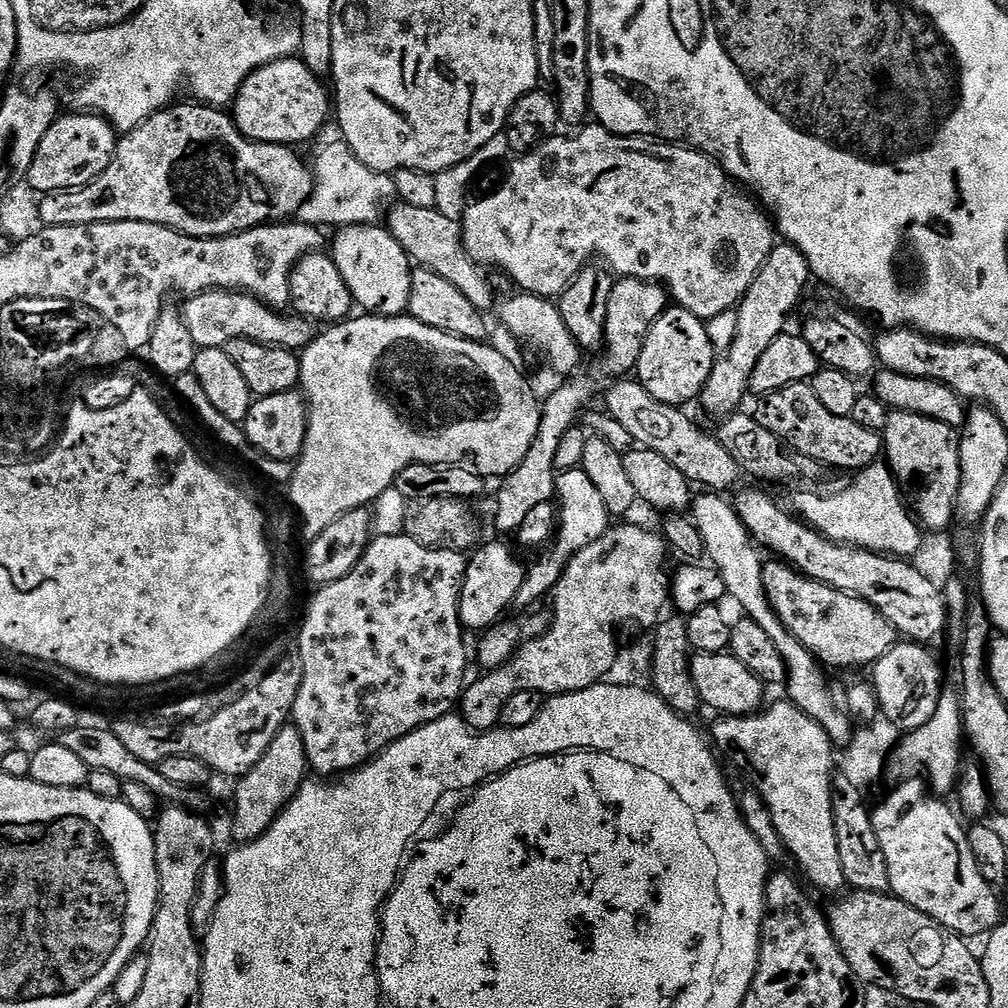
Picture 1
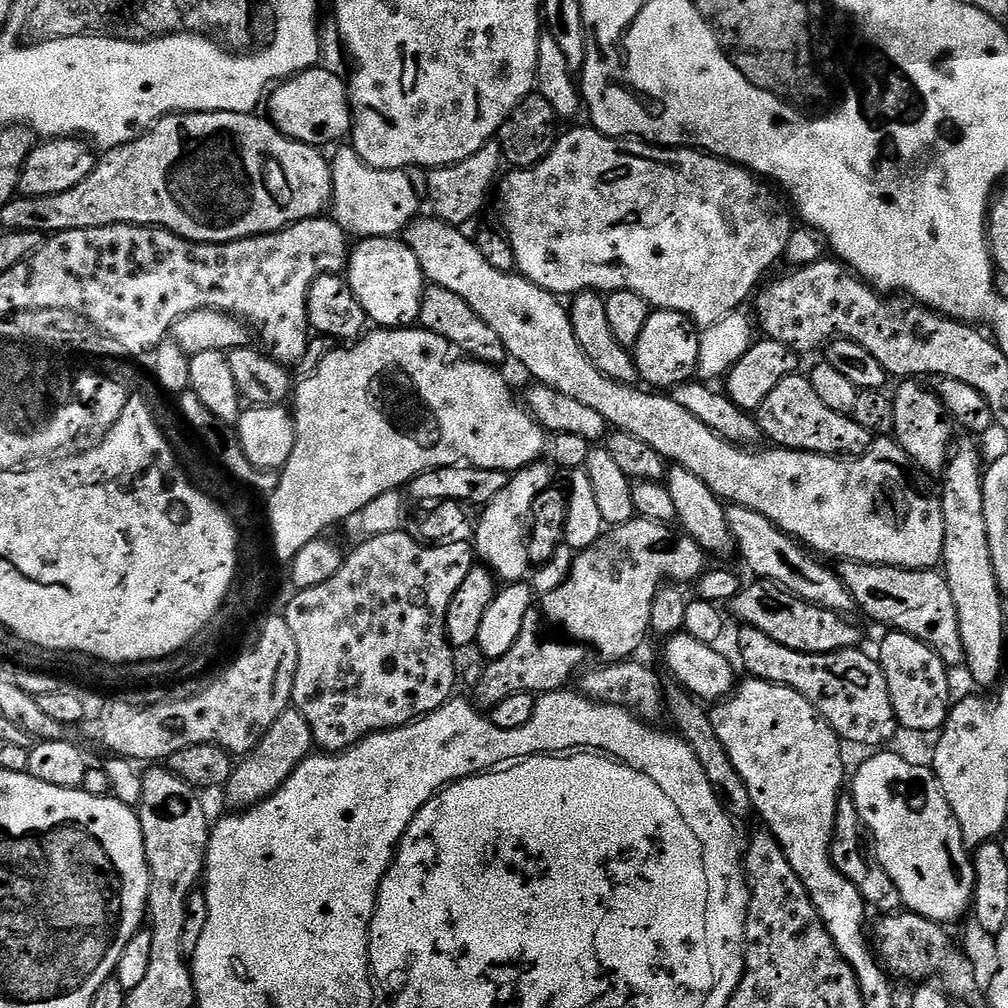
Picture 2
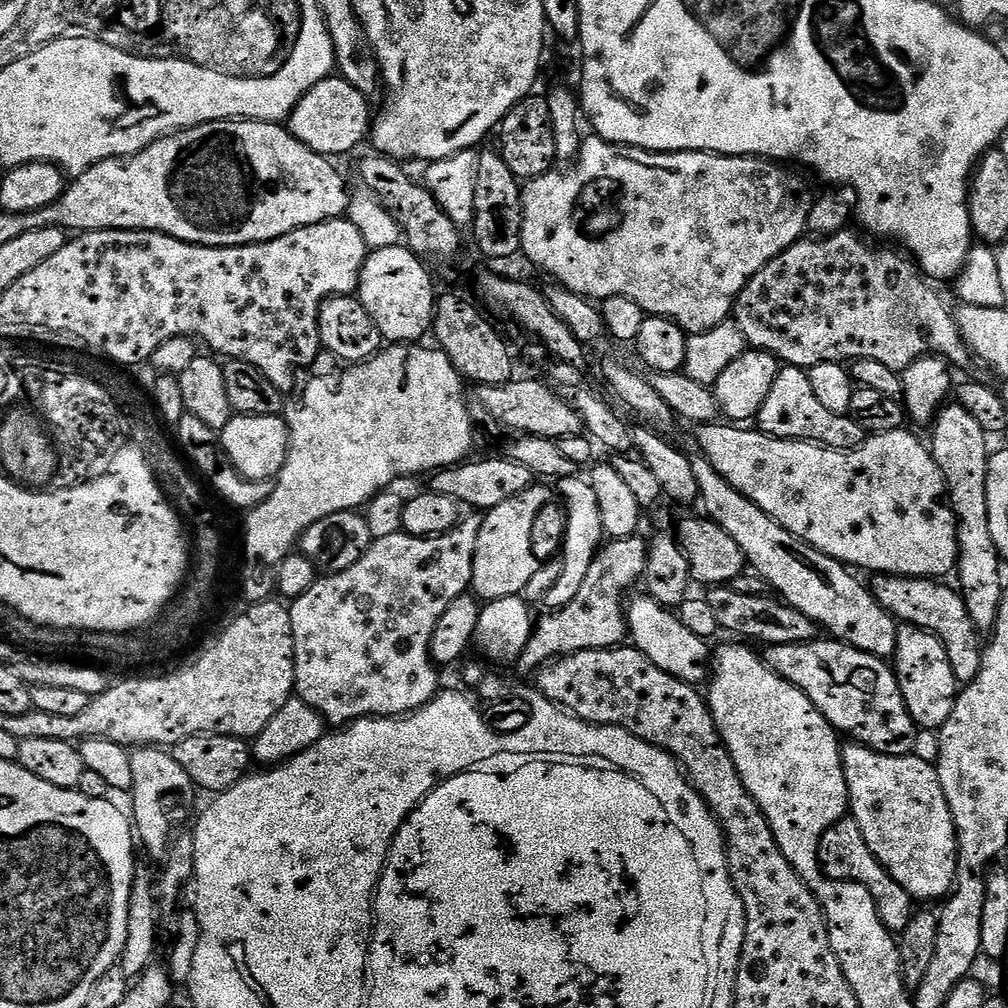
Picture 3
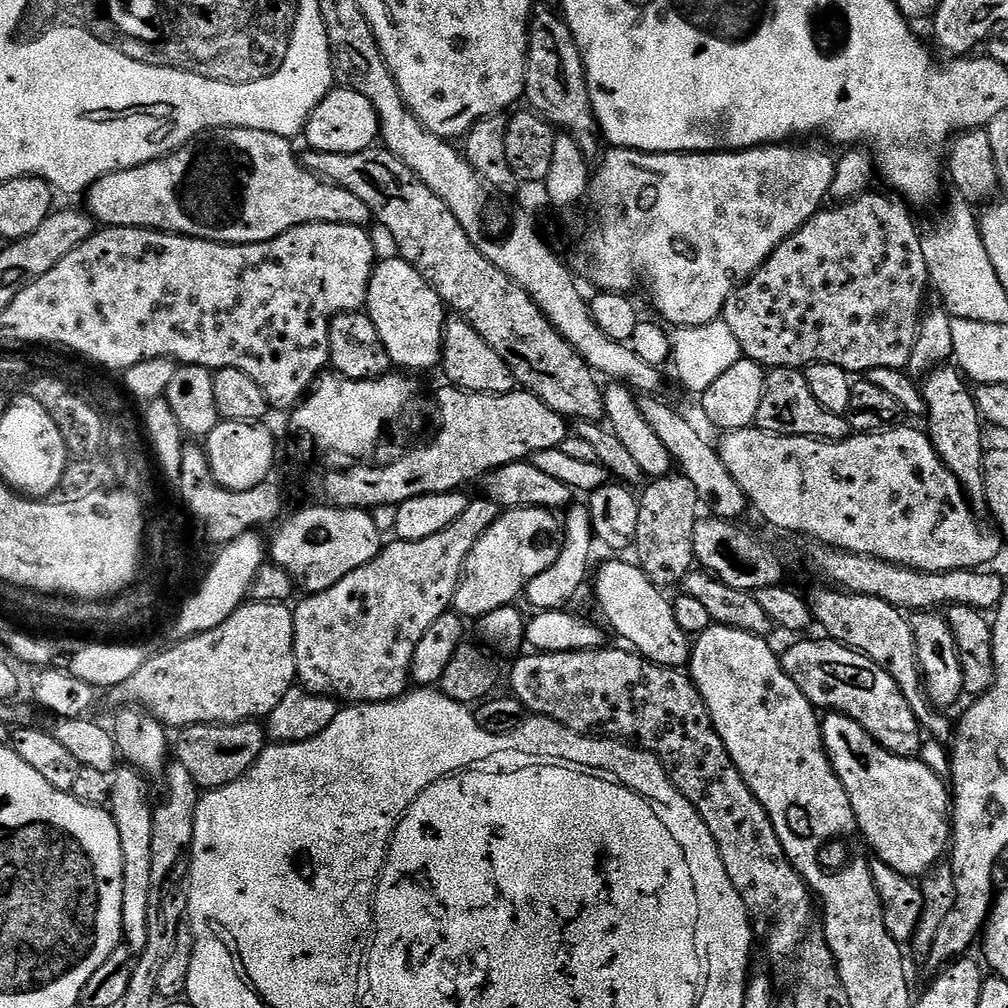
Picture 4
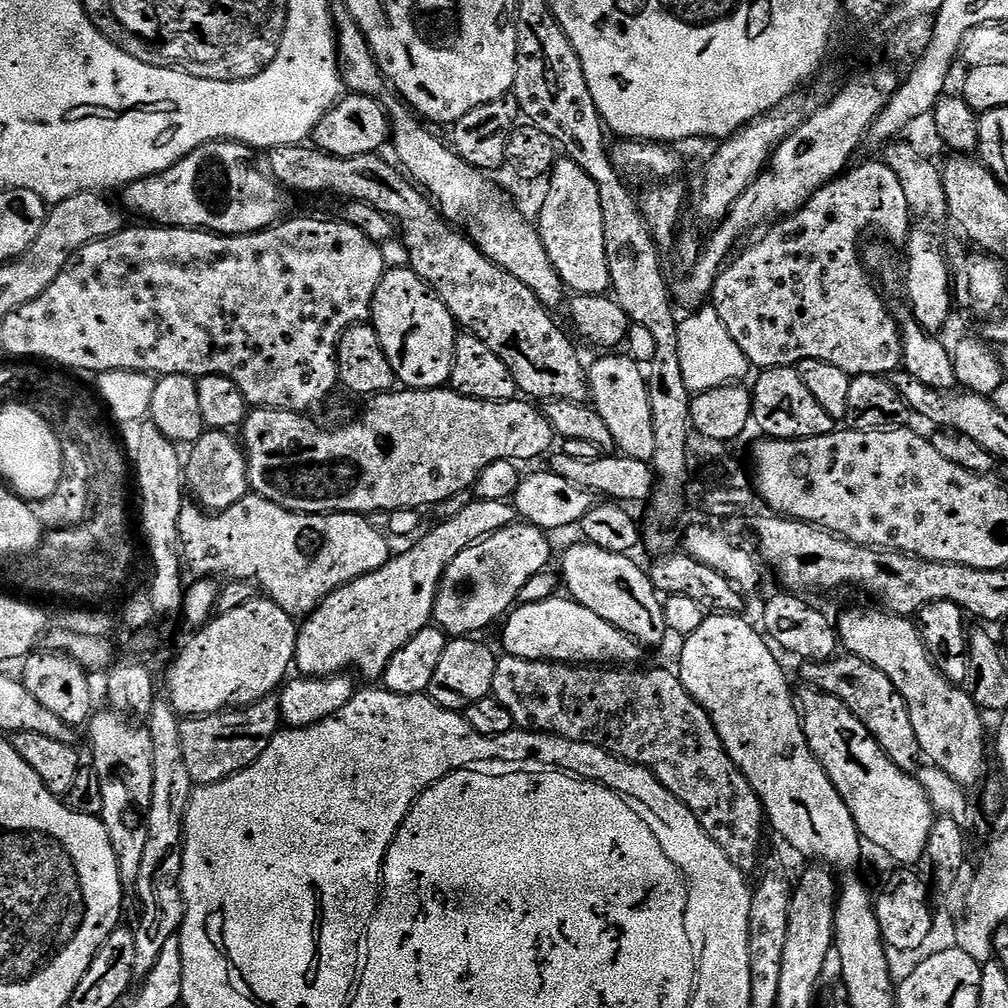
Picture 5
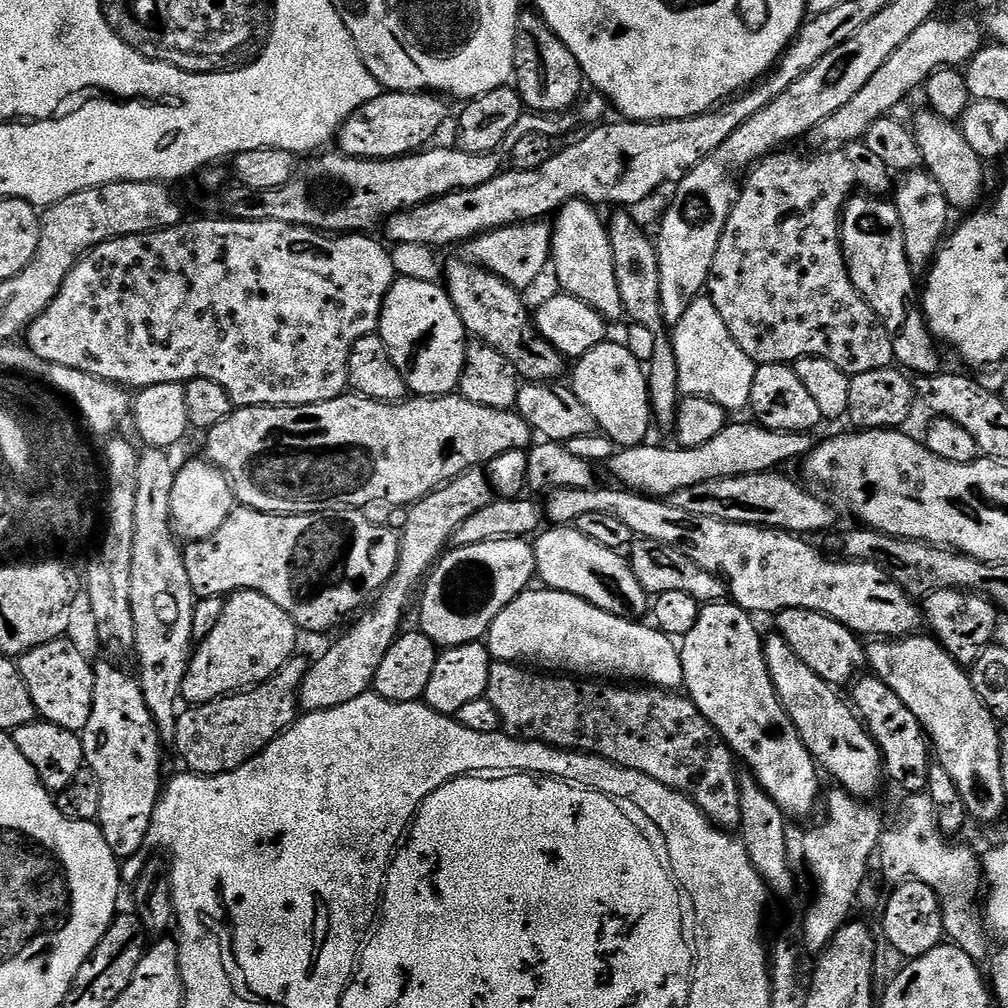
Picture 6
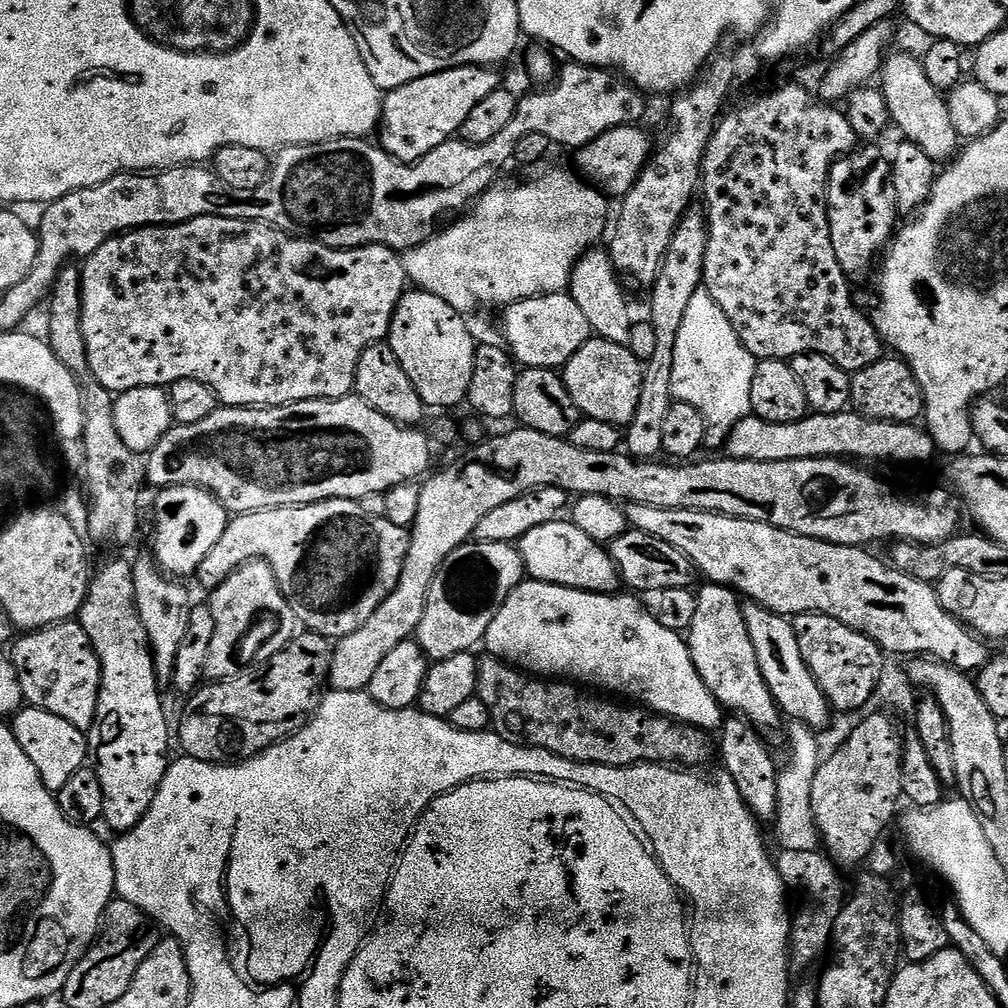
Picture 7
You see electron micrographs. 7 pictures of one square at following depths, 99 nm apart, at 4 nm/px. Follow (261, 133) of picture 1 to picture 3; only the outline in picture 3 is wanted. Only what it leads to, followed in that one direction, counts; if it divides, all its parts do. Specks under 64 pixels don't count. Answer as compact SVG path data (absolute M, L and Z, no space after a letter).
M339 75L327 76L318 86L314 86L296 104L290 117L292 137L302 142L320 156L337 158L352 152L360 143L365 143L370 132L370 112L368 116L369 97L364 96L350 82Z

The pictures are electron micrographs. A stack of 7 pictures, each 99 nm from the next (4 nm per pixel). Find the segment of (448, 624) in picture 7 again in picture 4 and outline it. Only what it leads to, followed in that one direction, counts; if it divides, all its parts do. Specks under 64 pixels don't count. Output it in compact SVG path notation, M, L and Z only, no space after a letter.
M510 508L501 511L500 516L478 538L474 550L464 560L464 575L456 587L452 608L461 618L479 618L490 614L490 610L506 608L517 603L528 583L542 570L550 570L560 553L559 547L540 548L540 543L551 532L559 533L561 521L557 513L547 508Z

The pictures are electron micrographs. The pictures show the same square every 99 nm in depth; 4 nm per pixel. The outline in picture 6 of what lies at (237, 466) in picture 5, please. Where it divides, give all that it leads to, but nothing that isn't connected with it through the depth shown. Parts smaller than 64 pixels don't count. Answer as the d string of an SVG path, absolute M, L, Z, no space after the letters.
M204 458L179 465L170 508L174 531L181 541L195 542L210 539L218 530L218 526L222 526L222 522L226 522L233 507L232 483L219 468L215 468Z

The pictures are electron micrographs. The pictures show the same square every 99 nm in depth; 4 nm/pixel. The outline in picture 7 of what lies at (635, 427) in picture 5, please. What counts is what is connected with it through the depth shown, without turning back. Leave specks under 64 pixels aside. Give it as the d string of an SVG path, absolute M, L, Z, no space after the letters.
M593 338L569 358L562 369L562 379L570 398L574 398L577 408L587 419L627 426L634 418L634 410L638 410L643 373L644 364L625 345Z

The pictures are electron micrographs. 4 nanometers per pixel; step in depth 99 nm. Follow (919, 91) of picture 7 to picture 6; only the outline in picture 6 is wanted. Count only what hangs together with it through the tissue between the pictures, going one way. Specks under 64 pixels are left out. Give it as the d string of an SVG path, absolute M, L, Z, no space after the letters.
M923 111L917 114L916 128L914 127L916 147L920 149L923 167L931 173L934 182L942 186L942 194L946 194L953 209L975 209L984 192L985 161L978 154L974 154L974 149L970 147L970 142L966 142L963 131L953 121L942 119L934 111Z

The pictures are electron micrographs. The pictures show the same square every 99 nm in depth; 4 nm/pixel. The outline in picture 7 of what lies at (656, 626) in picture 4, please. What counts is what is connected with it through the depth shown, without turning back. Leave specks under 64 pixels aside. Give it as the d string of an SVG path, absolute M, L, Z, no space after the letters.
M557 518L542 526L534 526L518 542L520 557L524 560L527 575L543 584L561 584L564 588L577 588L579 592L612 594L621 587L620 571L612 560L612 553L601 541L596 540L579 523L572 524Z

